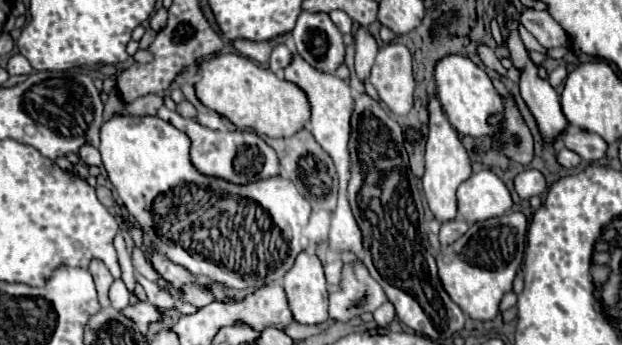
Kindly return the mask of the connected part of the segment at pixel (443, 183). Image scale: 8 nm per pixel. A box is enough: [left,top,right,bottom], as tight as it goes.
[422,90,472,222]

